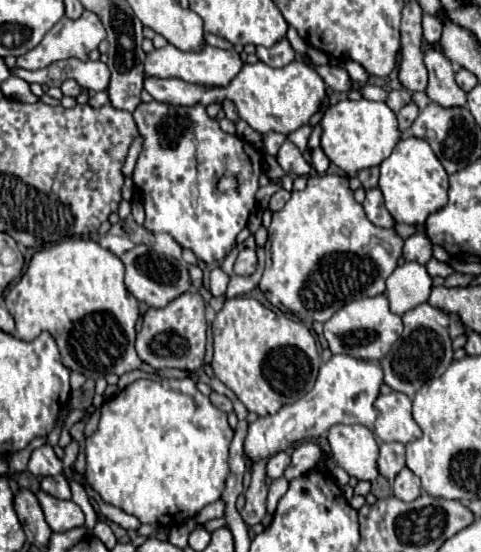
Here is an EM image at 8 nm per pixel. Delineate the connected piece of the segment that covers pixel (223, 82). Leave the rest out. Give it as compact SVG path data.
M168 44L160 50L152 50L144 61L144 73L147 77L180 78L198 86L228 86L236 74L242 70L242 60L234 50L220 50L206 46L202 52L182 52L176 46Z

